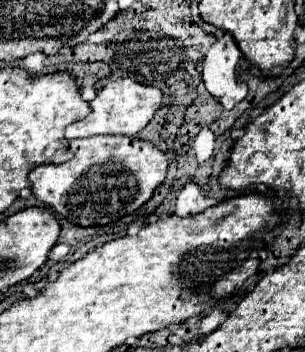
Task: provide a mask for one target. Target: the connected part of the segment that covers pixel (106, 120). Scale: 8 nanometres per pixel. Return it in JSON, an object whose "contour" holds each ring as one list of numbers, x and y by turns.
{"contour":[[130,77,124,79,112,79,106,83,98,93,96,99,90,101,90,115,80,119,78,123,72,123,64,129,66,139,76,137,94,137,94,135,136,135,142,127,148,125,148,121,154,117,154,113,160,109,162,103,162,91,156,87,142,85]]}

